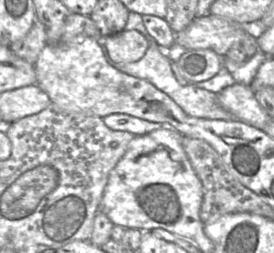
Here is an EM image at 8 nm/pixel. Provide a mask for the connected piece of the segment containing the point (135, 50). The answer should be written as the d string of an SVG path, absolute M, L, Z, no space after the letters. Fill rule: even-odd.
M123 30L108 37L105 36L104 48L107 57L116 63L131 63L143 57L151 39L139 31Z

